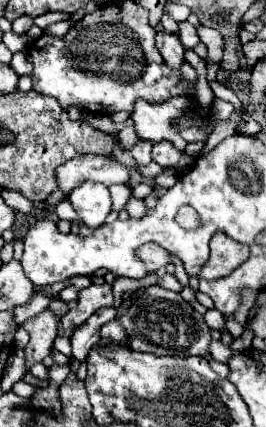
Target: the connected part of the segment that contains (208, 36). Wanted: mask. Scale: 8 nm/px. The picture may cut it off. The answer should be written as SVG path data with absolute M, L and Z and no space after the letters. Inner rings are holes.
M198 26L198 36L200 40L206 44L208 48L208 56L204 58L206 64L212 64L212 62L218 62L222 60L222 50L224 50L224 40L220 36L220 32L216 32L214 28L206 28L206 26Z

